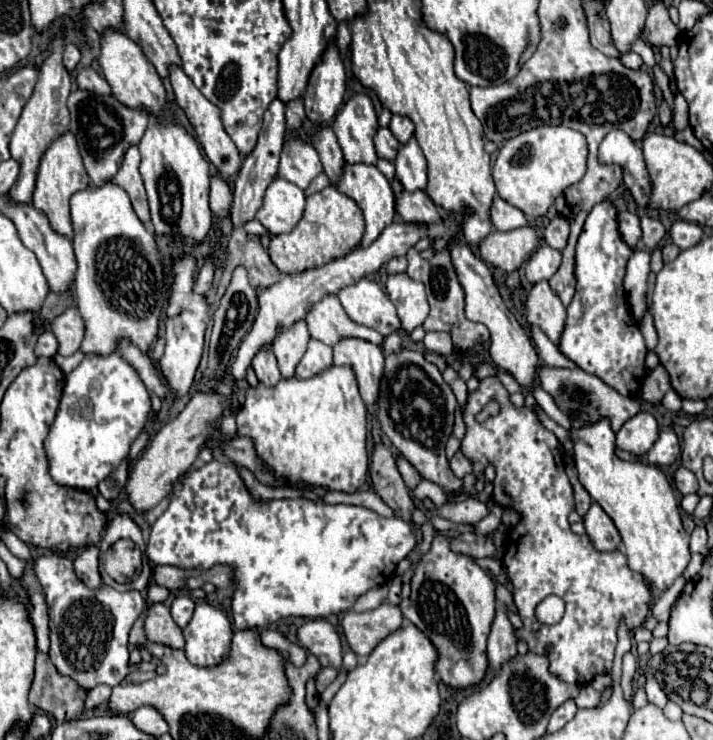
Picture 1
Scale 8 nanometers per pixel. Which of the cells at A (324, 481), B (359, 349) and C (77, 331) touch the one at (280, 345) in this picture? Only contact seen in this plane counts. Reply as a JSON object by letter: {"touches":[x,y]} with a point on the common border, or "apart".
{"A":{"touches":[288,379]},"B":"apart","C":"apart"}

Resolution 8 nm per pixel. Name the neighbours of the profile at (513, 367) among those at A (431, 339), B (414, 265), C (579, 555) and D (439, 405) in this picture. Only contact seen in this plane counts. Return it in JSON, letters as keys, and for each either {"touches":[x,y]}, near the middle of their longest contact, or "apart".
{"A":"apart","B":{"touches":[464,297]},"C":{"touches":[529,408]},"D":"apart"}

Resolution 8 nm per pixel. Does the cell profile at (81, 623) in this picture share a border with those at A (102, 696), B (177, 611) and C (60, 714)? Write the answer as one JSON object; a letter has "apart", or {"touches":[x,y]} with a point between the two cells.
{"A":{"touches":[100,684]},"B":"apart","C":{"touches":[65,675]}}

